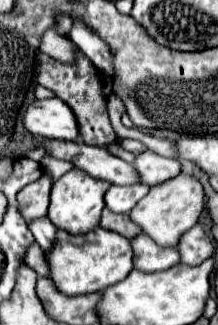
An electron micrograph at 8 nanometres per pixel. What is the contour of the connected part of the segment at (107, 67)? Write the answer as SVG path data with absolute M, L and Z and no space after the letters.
M73 18L73 28L69 38L95 64L97 70L101 70L105 76L113 74L113 60L107 42L103 42L87 24L83 24L81 18Z

